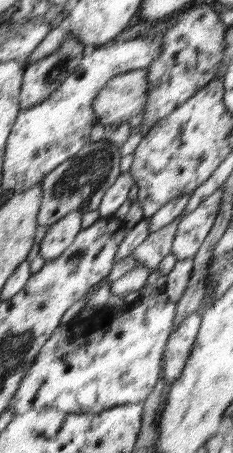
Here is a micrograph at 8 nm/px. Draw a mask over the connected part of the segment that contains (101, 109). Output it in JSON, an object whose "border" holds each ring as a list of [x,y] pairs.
{"border":[[[145,68],[135,69],[112,77],[110,81],[104,85],[104,89],[96,95],[92,108],[96,115],[99,116],[100,123],[110,130],[123,122],[128,122],[129,119],[135,117],[135,115],[140,117],[142,111],[147,106],[147,101],[148,71]]]}

